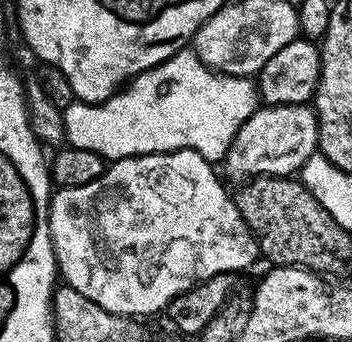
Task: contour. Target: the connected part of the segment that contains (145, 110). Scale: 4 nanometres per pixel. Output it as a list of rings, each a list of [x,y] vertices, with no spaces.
[[[193,50],[173,54],[156,68],[145,70],[134,77],[122,90],[101,104],[76,102],[63,109],[66,143],[77,150],[93,150],[104,161],[114,162],[127,156],[148,156],[154,152],[180,152],[193,150],[201,158],[212,162],[222,161],[229,146],[241,130],[241,126],[260,107],[261,101],[256,85],[245,76],[226,76],[215,72],[199,61]]]

